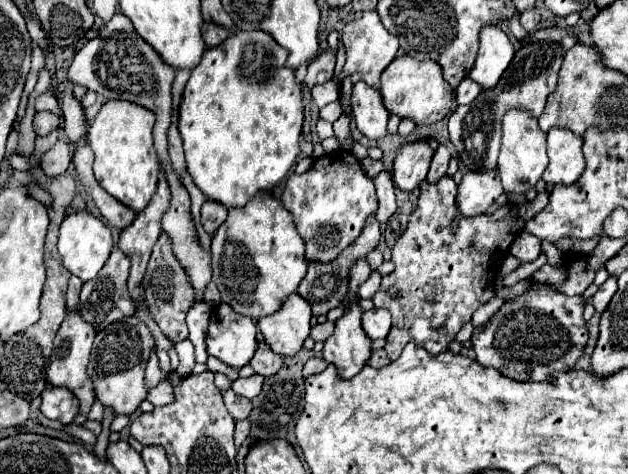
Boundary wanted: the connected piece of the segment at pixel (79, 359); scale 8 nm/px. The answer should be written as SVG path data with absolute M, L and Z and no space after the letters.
M69 312L53 340L53 352L51 352L51 364L49 364L49 370L47 370L47 384L51 386L67 386L75 398L79 400L79 412L81 414L89 414L91 406L93 406L93 400L95 400L95 394L93 394L93 386L91 386L91 380L85 372L87 364L89 364L89 354L91 354L91 346L93 346L93 338L95 338L95 330L91 324L87 324L79 312Z

